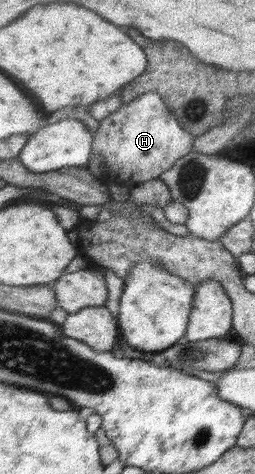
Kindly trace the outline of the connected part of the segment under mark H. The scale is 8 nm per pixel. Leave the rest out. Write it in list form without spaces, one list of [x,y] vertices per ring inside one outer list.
[[[155,92],[141,94],[132,99],[132,102],[123,103],[115,113],[99,121],[97,131],[93,132],[92,158],[103,158],[107,172],[114,172],[118,180],[130,180],[134,184],[158,179],[175,162],[192,151],[192,144],[196,139],[195,135],[191,135],[180,126],[176,117],[167,109],[168,104],[161,94]]]

